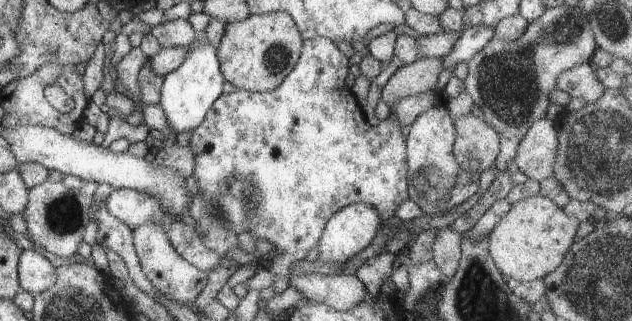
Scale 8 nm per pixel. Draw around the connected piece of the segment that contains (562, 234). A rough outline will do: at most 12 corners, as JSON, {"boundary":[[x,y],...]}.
{"boundary":[[540,194],[514,202],[487,236],[506,279],[563,262],[579,223]]}

